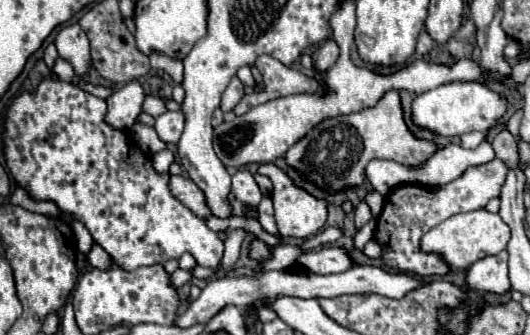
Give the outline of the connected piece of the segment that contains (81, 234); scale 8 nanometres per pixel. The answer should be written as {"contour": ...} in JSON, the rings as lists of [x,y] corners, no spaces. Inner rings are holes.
{"contour":[[[73,219],[73,221],[71,221],[71,229],[73,229],[75,239],[77,239],[77,249],[83,251],[83,253],[89,253],[91,243],[93,243],[93,237],[91,237],[91,233],[87,231],[87,227],[85,227],[81,221]]]}

